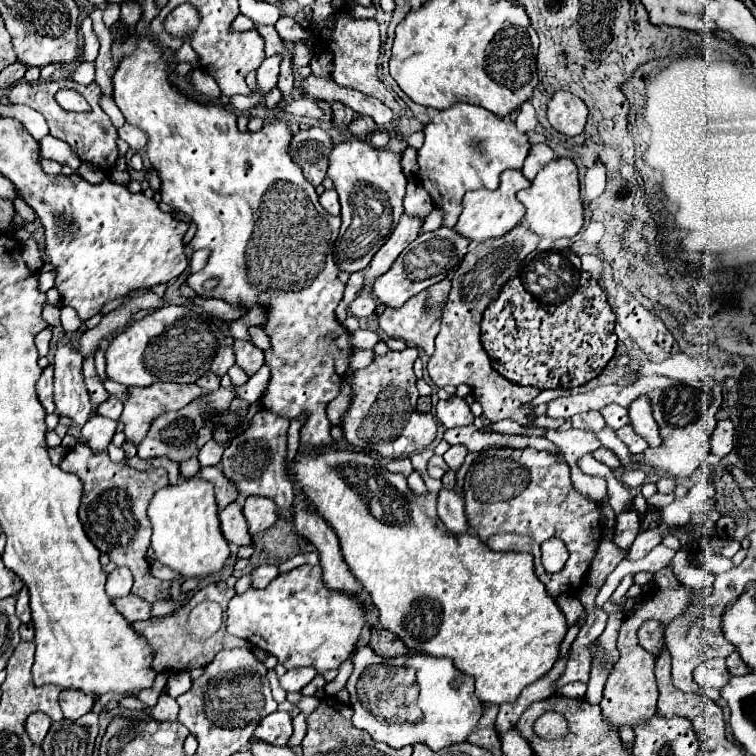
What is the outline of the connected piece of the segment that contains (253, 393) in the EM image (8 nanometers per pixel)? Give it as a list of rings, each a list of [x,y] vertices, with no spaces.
[[[263,365],[257,373],[249,377],[249,380],[243,386],[237,387],[231,384],[231,380],[229,380],[227,374],[221,378],[221,386],[235,390],[237,398],[245,400],[245,402],[249,402],[249,404],[253,404],[259,401],[261,395],[265,392],[269,378],[269,368]]]

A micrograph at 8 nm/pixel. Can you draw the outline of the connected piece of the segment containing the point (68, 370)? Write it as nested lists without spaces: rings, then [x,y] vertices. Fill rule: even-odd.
[[[61,346],[55,352],[55,406],[59,416],[69,416],[77,428],[93,416],[93,406],[83,384],[83,356],[71,346]]]

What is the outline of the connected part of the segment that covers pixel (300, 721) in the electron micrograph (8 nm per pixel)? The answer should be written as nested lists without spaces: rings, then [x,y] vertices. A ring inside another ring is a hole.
[[[299,712],[299,714],[293,718],[293,730],[295,730],[295,732],[293,732],[291,740],[289,740],[289,746],[301,744],[303,736],[305,736],[305,732],[307,732],[307,714]]]

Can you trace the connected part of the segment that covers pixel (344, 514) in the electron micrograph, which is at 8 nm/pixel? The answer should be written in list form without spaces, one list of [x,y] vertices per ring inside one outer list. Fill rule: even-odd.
[[[329,450],[329,452],[323,452],[323,454],[303,454],[289,466],[289,472],[291,472],[293,478],[297,478],[299,488],[307,494],[307,504],[311,504],[331,524],[331,528],[339,536],[343,558],[349,564],[353,576],[369,592],[369,596],[373,600],[373,606],[379,612],[379,624],[383,628],[391,630],[395,636],[399,636],[411,652],[425,652],[425,654],[431,654],[431,656],[449,656],[449,658],[453,658],[453,662],[459,670],[475,676],[475,694],[481,702],[489,702],[489,704],[515,702],[519,698],[519,694],[523,692],[523,688],[527,688],[535,680],[543,678],[553,668],[555,660],[559,658],[561,642],[567,634],[567,618],[559,610],[555,600],[547,594],[547,590],[539,582],[539,578],[535,576],[533,556],[531,554],[517,554],[517,552],[501,554],[501,552],[489,550],[477,536],[473,536],[469,532],[463,534],[463,536],[461,534],[451,534],[441,524],[441,520],[435,512],[435,494],[427,494],[427,496],[413,494],[409,488],[405,488],[407,480],[401,474],[391,474],[391,472],[381,470],[379,462],[369,454],[347,452],[347,450]]]

